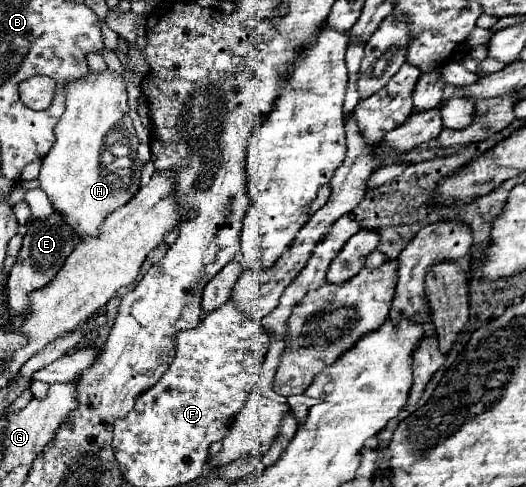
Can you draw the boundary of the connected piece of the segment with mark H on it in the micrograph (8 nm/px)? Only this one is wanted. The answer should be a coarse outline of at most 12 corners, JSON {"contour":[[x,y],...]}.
{"contour":[[127,82],[65,84],[39,182],[79,238],[135,196]]}

